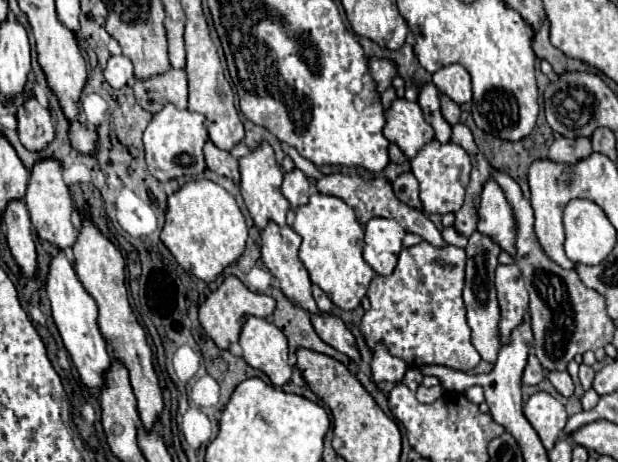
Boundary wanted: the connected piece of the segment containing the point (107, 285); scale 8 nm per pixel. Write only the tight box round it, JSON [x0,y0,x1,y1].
[73,218,163,432]

